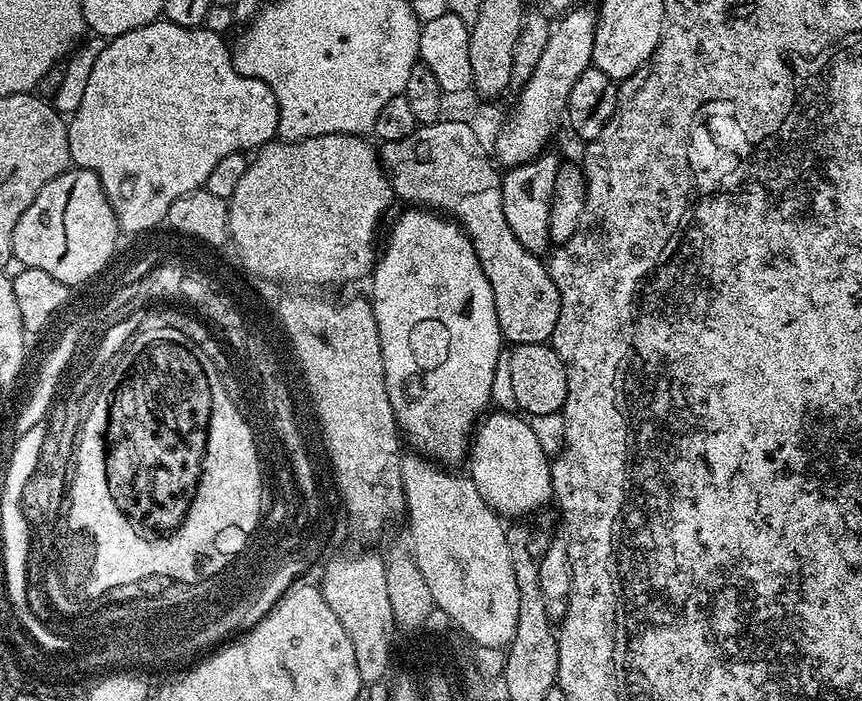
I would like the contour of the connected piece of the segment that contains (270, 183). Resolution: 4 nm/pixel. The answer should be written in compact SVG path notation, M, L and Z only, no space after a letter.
M322 134L305 140L275 139L264 145L255 153L255 158L249 163L244 175L238 181L238 186L227 201L230 213L230 234L235 235L235 243L239 244L244 259L256 272L264 272L264 276L304 276L304 280L338 280L341 285L347 285L350 280L360 280L373 271L378 260L378 244L376 248L376 231L380 228L380 219L388 212L388 207L394 201L394 193L384 168L380 165L380 158L375 147L367 144L364 136L350 134Z

